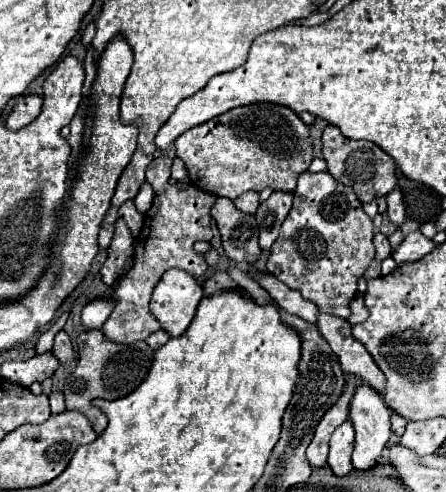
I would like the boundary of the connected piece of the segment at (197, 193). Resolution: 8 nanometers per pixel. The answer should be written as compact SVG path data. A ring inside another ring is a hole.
M157 157L147 167L147 181L153 185L155 191L153 205L145 213L145 225L141 229L141 235L135 239L135 263L125 279L117 283L117 289L113 293L117 305L103 325L103 333L115 343L141 341L161 329L161 325L149 311L149 299L167 269L179 267L193 277L203 277L207 273L205 257L197 253L193 245L197 241L211 241L211 207L215 205L217 197L197 187L181 189L177 185L171 185L171 165L171 157Z

